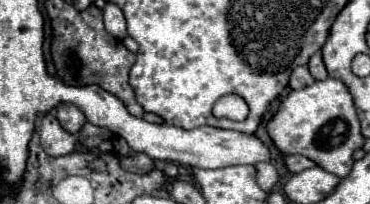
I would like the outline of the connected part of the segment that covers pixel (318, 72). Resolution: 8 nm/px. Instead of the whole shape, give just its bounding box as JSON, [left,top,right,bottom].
[308,53,328,81]

